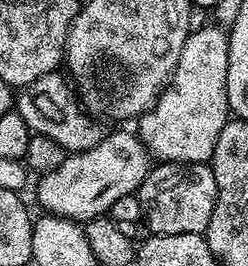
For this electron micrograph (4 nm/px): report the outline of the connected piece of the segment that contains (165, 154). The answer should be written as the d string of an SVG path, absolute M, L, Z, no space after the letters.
M218 26L191 29L180 60L170 81L162 87L158 101L147 113L137 119L136 133L145 144L146 153L158 162L204 162L214 156L216 140L231 117L226 91L228 76L227 31Z

